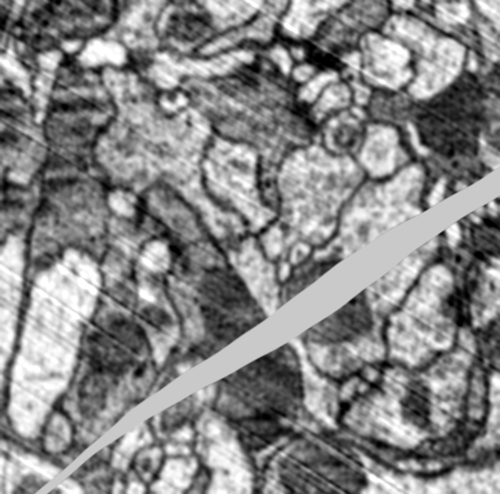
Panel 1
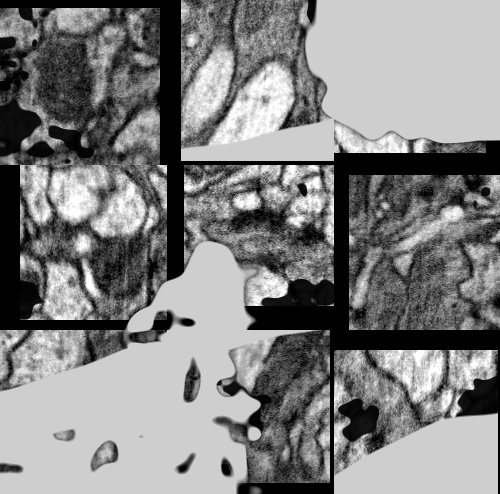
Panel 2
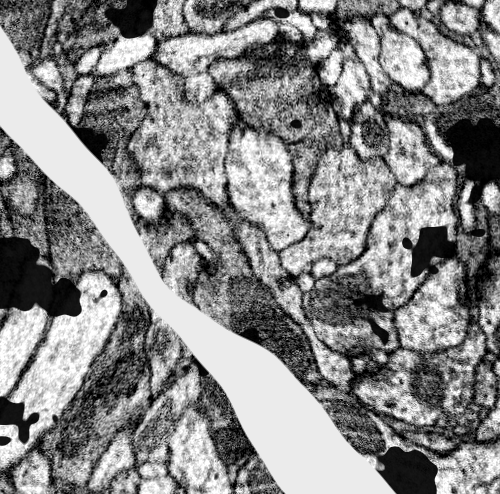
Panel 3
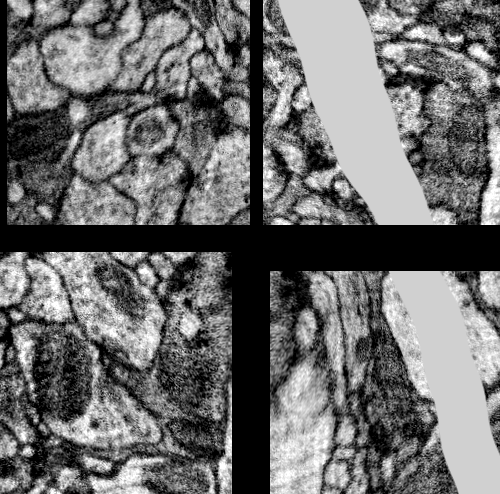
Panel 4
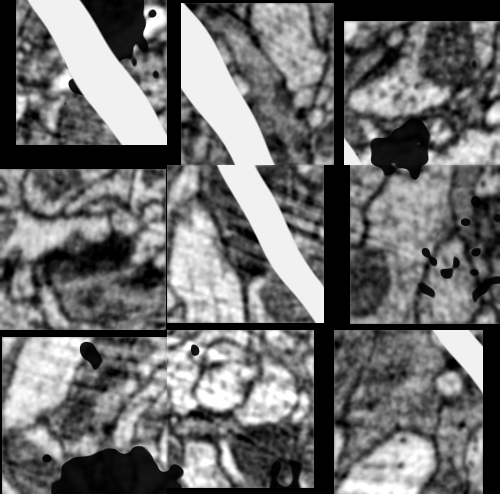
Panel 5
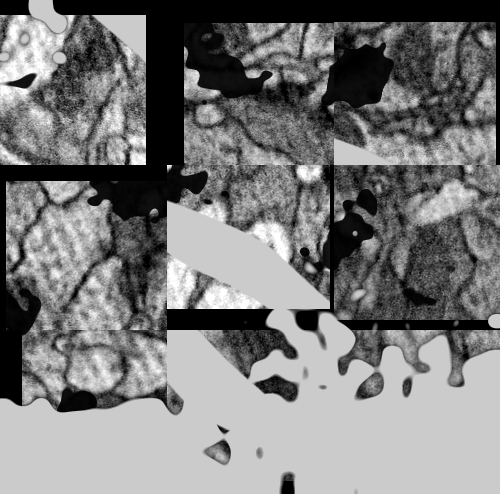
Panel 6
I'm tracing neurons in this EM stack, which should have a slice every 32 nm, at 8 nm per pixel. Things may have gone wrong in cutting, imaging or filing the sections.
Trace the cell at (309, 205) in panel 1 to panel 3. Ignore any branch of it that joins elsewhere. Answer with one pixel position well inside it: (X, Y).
(346, 197)

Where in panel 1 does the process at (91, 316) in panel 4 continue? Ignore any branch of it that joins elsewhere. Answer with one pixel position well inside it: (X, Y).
(344, 327)

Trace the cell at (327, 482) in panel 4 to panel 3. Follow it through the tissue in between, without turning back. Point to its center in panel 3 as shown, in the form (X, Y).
(149, 470)

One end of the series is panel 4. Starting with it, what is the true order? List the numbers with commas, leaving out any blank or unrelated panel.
4, 2, 5, 6, 3, 1

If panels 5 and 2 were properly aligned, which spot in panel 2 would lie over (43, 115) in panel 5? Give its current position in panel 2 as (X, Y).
(396, 263)

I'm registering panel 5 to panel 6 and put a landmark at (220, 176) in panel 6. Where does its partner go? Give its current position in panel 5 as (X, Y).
(341, 403)

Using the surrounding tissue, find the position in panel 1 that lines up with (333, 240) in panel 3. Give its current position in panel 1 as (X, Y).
(304, 223)

